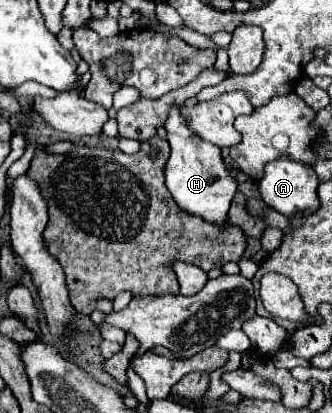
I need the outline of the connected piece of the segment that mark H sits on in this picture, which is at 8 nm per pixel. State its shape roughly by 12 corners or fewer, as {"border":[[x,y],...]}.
{"border":[[179,104],[163,128],[167,190],[179,208],[225,224],[239,184],[221,148],[199,140]]}

